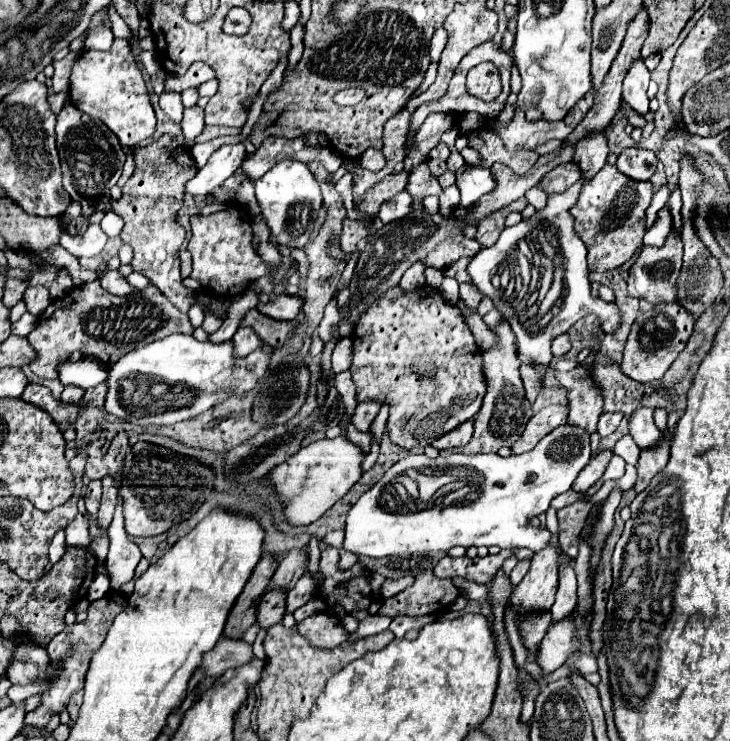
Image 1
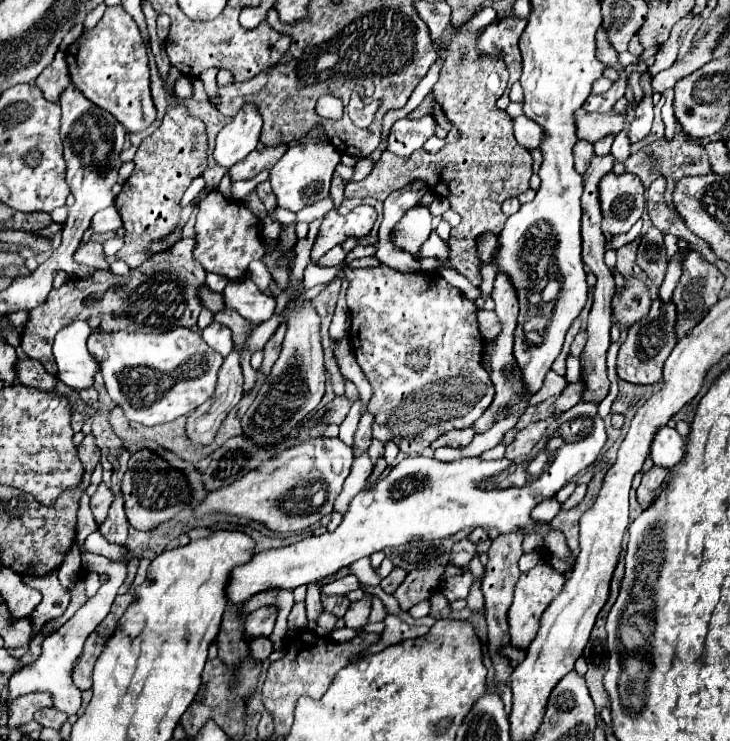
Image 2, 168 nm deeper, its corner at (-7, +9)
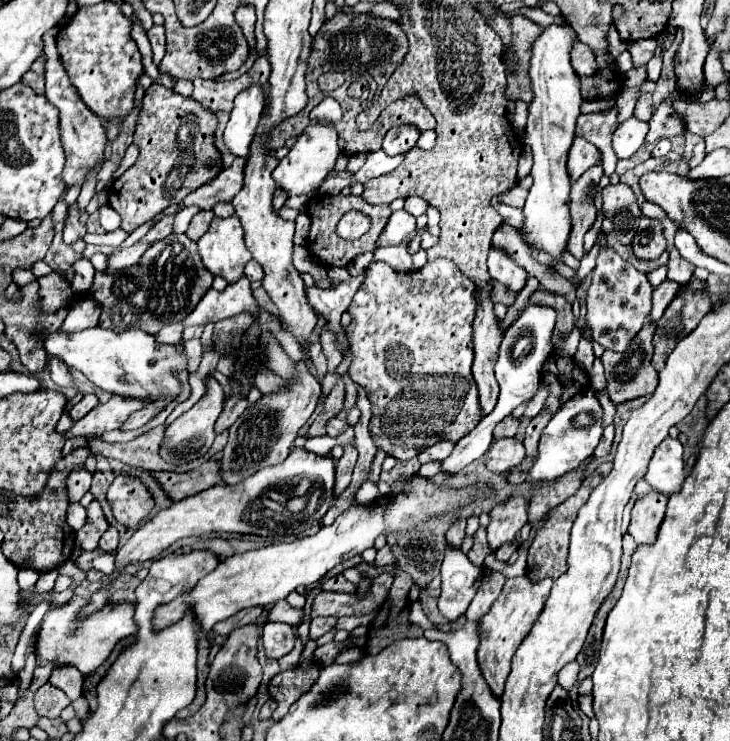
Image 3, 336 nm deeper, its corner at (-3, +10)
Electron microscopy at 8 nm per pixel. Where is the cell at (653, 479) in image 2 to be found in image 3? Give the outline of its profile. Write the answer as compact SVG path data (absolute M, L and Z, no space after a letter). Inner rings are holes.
M648 492L638 498L632 508L632 520L628 532L636 540L636 544L650 544L656 538L656 530L664 520L668 498L660 496L660 492Z

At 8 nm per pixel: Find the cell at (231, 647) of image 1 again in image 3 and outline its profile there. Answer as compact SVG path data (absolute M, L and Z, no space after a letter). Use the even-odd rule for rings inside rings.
M266 622L262 642L264 642L264 650L268 658L280 658L288 654L294 646L292 628L282 622Z

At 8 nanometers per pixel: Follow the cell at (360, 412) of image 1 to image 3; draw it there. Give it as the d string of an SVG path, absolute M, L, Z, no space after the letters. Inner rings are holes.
M344 444L344 456L338 460L338 466L336 466L336 484L334 484L334 494L336 496L342 494L344 488L350 484L356 458L358 458L356 446L354 444Z

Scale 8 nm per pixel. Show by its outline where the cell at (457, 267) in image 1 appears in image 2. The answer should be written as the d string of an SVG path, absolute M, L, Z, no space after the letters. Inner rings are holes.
M484 263L484 265L482 265L482 295L484 295L484 297L490 297L490 293L492 293L494 277L496 277L494 267L488 265L488 263Z

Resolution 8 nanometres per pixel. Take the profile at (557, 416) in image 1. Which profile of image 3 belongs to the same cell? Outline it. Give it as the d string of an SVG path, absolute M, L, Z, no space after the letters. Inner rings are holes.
M514 436L514 438L500 438L496 442L492 442L488 458L486 458L486 466L488 470L502 474L508 468L518 466L526 456L526 448L524 444Z

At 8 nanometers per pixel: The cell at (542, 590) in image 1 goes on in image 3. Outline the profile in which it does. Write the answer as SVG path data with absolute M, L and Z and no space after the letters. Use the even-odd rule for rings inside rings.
M516 576L516 578L508 578L504 584L502 594L498 596L498 600L492 604L490 612L484 616L482 628L484 634L480 638L480 648L478 648L478 664L480 670L488 682L488 686L492 688L492 692L496 696L502 694L504 690L504 682L510 674L510 664L512 664L512 656L516 652L516 648L520 646L520 642L524 640L524 636L530 632L534 620L538 618L538 614L544 608L544 602L548 600L550 588L552 588L554 580L546 578L540 582L530 580L530 576Z

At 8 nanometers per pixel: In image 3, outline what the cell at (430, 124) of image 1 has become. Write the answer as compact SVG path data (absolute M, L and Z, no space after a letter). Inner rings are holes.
M402 124L400 128L390 128L390 132L386 132L384 142L382 142L382 150L388 156L396 156L396 154L408 152L410 148L414 148L418 138L420 138L418 128L412 128L412 124Z

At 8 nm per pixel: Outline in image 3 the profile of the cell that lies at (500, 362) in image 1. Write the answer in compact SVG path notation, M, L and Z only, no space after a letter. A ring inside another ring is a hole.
M490 250L490 256L488 256L488 270L490 270L490 276L494 280L498 280L500 284L506 286L508 292L514 292L518 294L524 284L526 284L526 278L528 278L528 272L520 266L516 266L504 252L500 250Z

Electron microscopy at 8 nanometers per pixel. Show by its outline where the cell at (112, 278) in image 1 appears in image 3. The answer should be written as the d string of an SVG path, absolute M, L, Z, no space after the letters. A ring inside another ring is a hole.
M72 204L68 208L68 220L66 220L66 226L64 226L64 242L68 246L72 246L76 240L82 240L84 234L86 234L86 228L84 224L80 224L78 220L78 204Z

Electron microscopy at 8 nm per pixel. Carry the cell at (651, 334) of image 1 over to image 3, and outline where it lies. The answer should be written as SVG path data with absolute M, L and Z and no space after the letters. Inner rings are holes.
M646 322L644 328L634 336L632 344L628 346L628 352L612 352L604 350L602 354L602 364L606 368L606 394L614 404L634 400L640 396L650 396L658 384L658 372L652 368L652 338L656 332L654 322ZM628 354L628 356L626 356Z

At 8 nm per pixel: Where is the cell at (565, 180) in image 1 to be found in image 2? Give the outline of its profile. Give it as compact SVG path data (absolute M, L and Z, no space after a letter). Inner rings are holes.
M578 141L578 143L574 145L574 165L576 165L576 171L578 171L580 175L584 175L584 171L588 169L592 155L594 155L592 143L588 143L588 141Z

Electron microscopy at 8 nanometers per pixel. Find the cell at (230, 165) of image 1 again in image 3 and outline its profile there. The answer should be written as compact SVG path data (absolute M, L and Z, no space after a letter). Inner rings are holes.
M250 86L234 100L230 120L224 130L224 144L234 156L248 156L250 144L260 124L264 108L264 92L260 86Z

